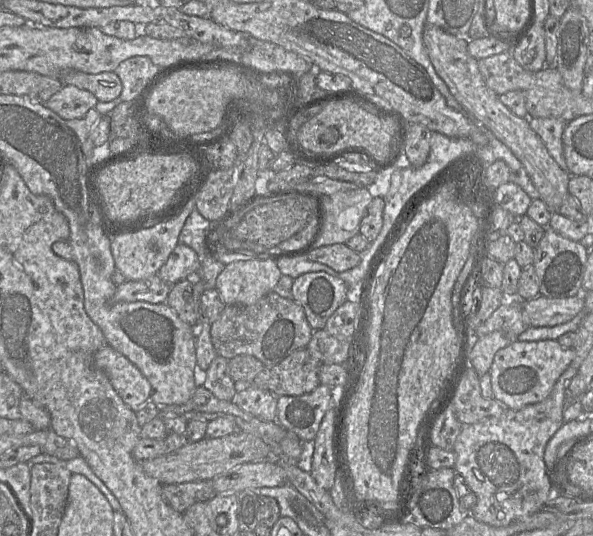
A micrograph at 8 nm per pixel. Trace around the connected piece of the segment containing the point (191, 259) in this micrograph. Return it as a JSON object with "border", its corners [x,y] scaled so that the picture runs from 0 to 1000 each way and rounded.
{"border":[[[302,453],[265,511],[273,522],[293,532],[314,521],[336,500],[334,474],[322,461]]]}

